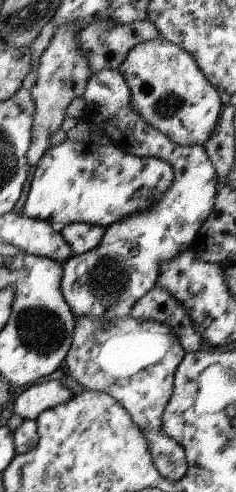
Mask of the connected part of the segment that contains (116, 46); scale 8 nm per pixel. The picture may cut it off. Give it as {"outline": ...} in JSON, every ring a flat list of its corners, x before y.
{"outline":[[149,19,133,22,131,25,114,25,111,21,98,21,80,29,77,23,62,25,53,35,50,45,42,53,38,79,31,88,36,99,36,116,32,146,27,153,28,162,38,166,44,152,50,146,50,136,60,130,66,110,74,98,80,98,87,88,86,82,101,70,116,69,126,60,127,54,141,42,151,41,160,36]]}

